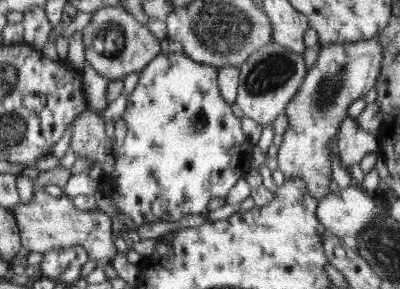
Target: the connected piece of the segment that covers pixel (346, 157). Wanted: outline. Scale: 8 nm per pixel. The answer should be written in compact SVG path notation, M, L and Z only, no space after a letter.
M347 116L341 122L335 152L341 160L342 167L350 170L353 164L361 164L365 156L378 151L376 134L361 129L356 118Z

